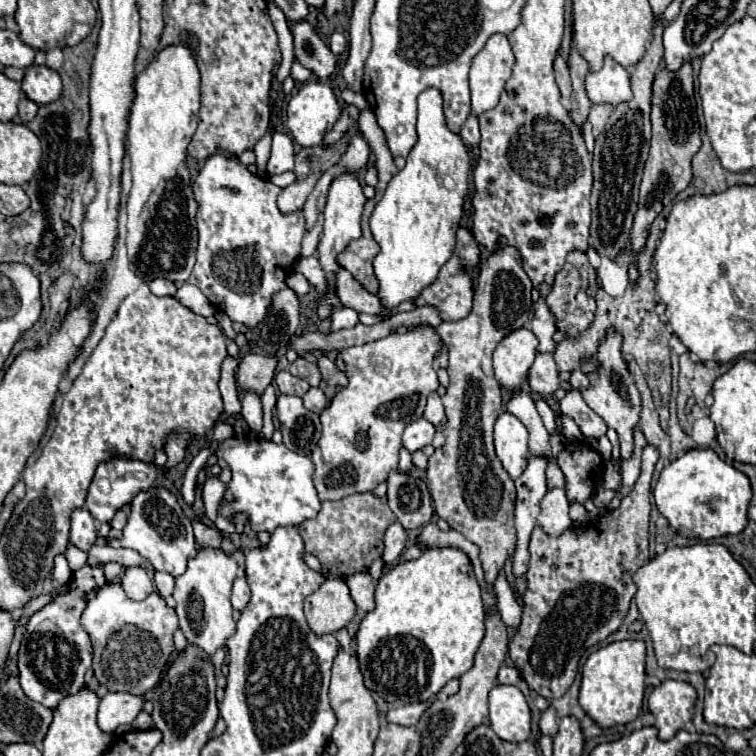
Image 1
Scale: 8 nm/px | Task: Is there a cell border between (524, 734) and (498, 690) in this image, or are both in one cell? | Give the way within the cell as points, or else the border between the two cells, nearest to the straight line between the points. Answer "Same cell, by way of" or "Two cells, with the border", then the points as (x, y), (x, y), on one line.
Same cell, by way of (523, 734)

